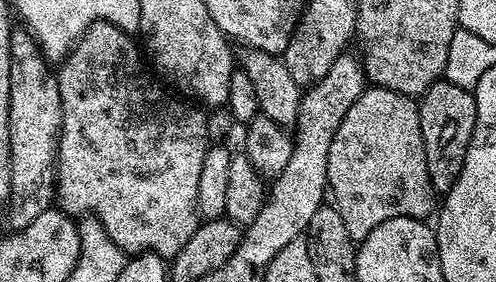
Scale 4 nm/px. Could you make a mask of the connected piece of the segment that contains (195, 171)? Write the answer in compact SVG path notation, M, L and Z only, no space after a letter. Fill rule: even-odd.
M101 21L88 27L79 43L68 52L68 58L59 64L60 73L58 72L55 78L56 88L60 91L60 100L62 101L62 125L60 126L60 154L58 156L56 194L59 206L67 211L69 215L76 217L81 213L91 213L95 218L100 219L109 237L125 253L156 252L163 260L171 261L178 253L178 249L182 249L182 245L186 245L186 241L190 241L190 237L194 237L198 226L198 212L196 209L198 177L202 177L202 161L206 157L210 146L208 115L199 106L193 105L180 97L171 99L166 92L152 87L153 76L151 74L148 76L144 72L143 62L145 63L145 60L142 58L141 48L129 32L118 29L112 23Z

